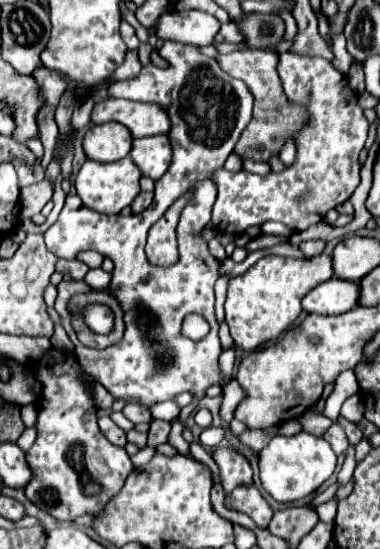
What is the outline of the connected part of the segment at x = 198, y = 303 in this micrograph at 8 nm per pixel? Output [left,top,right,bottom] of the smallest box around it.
[44,41,254,409]

